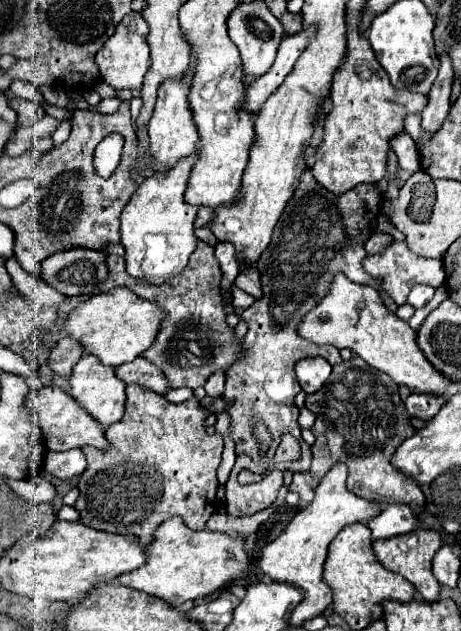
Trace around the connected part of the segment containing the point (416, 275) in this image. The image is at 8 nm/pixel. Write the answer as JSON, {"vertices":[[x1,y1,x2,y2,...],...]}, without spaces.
{"vertices":[[395,241,385,253,381,255,367,255,367,259,363,261,363,267,367,269,367,273,375,275,375,277,383,277,383,285,381,291,387,291,391,295,391,299,397,305,403,305,407,301,409,291,413,289,413,285,417,283,427,283,431,287,439,287,445,281,445,269,443,269,443,261,439,259,427,259,421,255,415,255,407,249,405,243]]}

